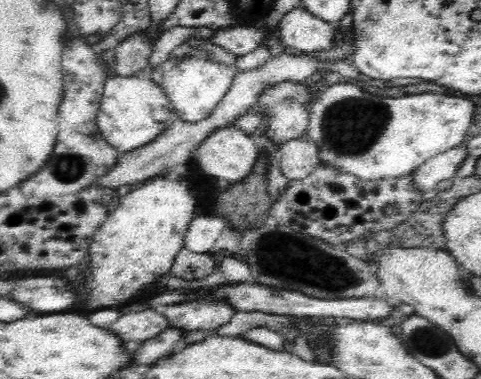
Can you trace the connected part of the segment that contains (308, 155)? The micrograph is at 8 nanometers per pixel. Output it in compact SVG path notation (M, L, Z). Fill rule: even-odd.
M305 137L291 139L277 149L278 165L285 177L299 180L321 164L319 146Z

